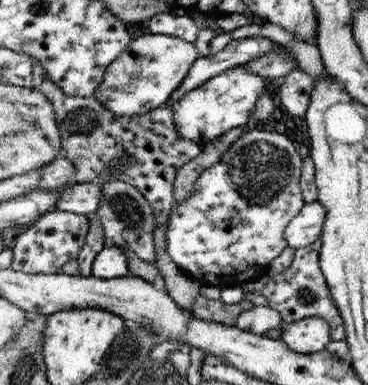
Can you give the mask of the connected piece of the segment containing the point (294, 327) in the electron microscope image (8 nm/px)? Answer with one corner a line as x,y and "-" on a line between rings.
309,317
283,325
280,341
297,354
322,352
332,342
329,324
322,318

